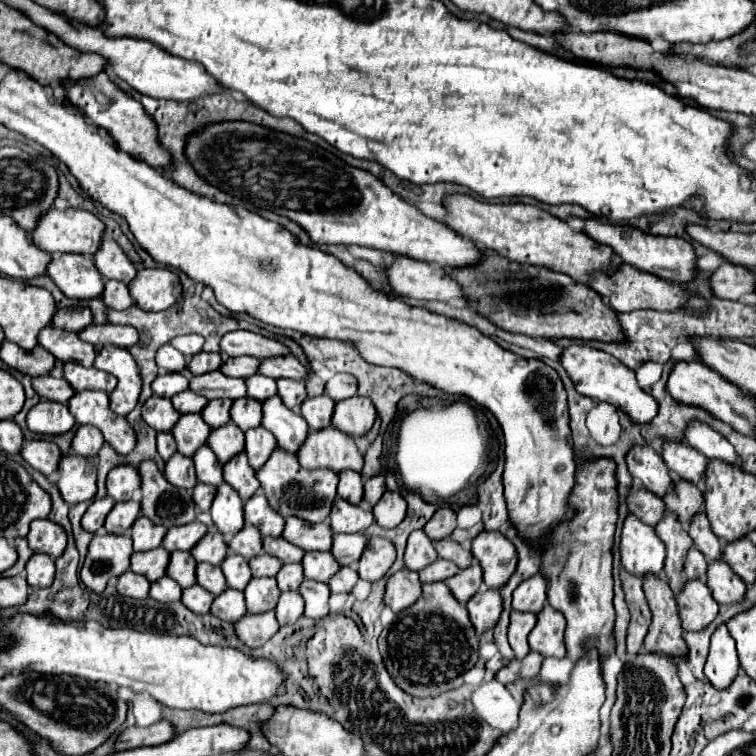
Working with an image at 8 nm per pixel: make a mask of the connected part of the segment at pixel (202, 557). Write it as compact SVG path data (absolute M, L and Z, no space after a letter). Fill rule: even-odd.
M209 530L199 540L199 544L195 544L195 548L191 548L189 552L197 562L209 562L213 566L219 566L221 560L227 556L227 544L225 544L225 538L221 532Z

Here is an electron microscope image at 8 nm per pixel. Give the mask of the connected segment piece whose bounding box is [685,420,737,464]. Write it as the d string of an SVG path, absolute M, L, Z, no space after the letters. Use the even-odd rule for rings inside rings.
M701 420L687 422L685 428L685 440L693 448L697 448L707 458L717 458L729 464L737 464L737 452L731 446L729 440L725 440L719 432L715 432L709 424L703 424Z

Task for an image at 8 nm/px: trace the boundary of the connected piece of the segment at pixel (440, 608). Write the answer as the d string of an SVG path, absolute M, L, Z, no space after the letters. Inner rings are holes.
M433 582L433 584L423 584L423 594L421 598L401 610L393 624L385 628L379 636L379 650L385 662L387 672L391 674L393 682L407 694L411 696L437 696L447 690L459 688L463 684L463 674L471 670L477 660L479 660L479 640L475 634L475 628L469 620L467 610L451 596L451 590L445 586L445 582Z

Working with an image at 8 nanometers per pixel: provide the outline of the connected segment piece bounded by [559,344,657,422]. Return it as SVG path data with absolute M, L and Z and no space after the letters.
M571 344L569 348L565 348L559 356L559 362L563 364L563 368L567 370L569 378L575 384L575 390L583 396L589 396L597 402L607 402L613 404L619 410L625 410L633 420L641 420L647 422L655 416L657 412L657 402L653 396L645 394L637 380L635 380L635 372L629 370L625 364L619 364L619 360L615 360L611 354L605 354L603 350L585 346L585 344Z

